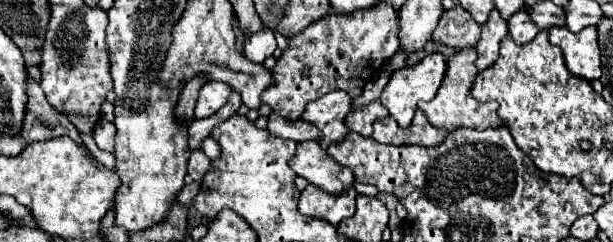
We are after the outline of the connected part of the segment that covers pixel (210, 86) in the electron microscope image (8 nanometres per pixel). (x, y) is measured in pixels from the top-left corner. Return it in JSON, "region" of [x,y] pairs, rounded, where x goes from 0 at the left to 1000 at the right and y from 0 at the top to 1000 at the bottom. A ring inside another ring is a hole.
{"region":[[[338,339],[325,372],[325,413],[318,438],[318,488],[347,479],[361,438],[370,430],[374,397],[377,397],[377,355],[370,355],[367,339]]]}

